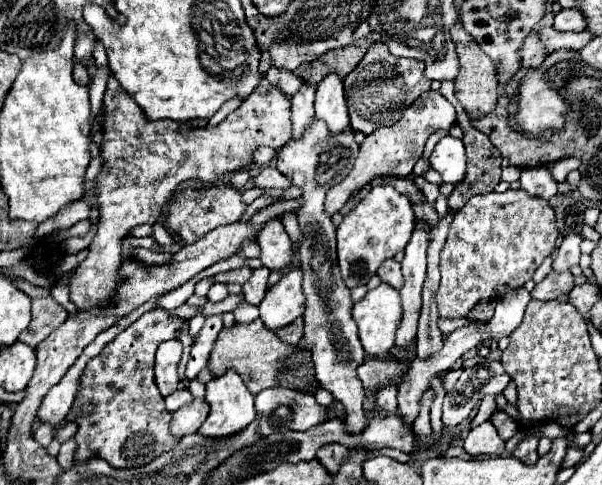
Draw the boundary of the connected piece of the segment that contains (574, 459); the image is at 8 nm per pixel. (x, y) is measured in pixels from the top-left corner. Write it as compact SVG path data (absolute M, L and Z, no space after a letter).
M567 434L567 440L569 440L569 450L567 450L567 456L565 456L565 460L561 462L561 468L565 468L565 466L575 466L577 462L581 462L581 458L583 458L583 450L577 450L575 446L573 446L573 440L571 440L571 436Z

